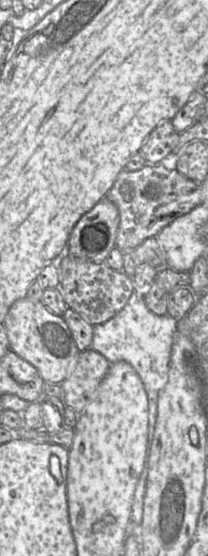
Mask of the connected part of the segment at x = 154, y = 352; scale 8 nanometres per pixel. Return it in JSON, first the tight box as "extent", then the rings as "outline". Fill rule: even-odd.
{"extent":[91,290,177,534],"outline":[[[135,290],[127,304],[114,317],[104,323],[93,325],[91,349],[102,354],[111,364],[119,361],[129,363],[141,378],[148,398],[148,440],[144,468],[137,483],[132,504],[128,531],[130,534],[138,534],[142,523],[149,458],[157,419],[158,397],[168,381],[170,356],[176,331],[177,320],[169,314],[157,315],[151,312],[145,304],[144,296]]]}

